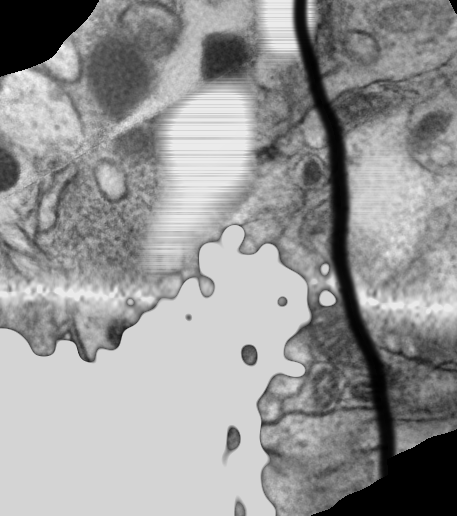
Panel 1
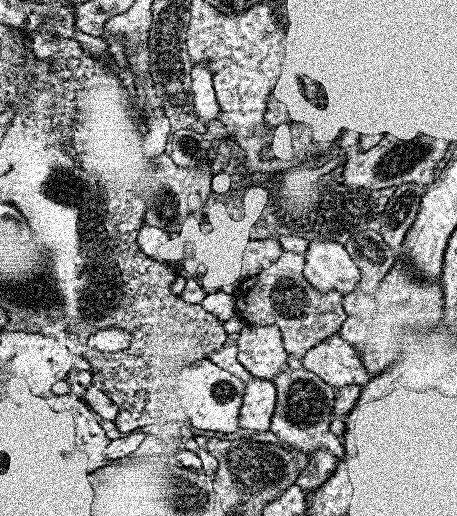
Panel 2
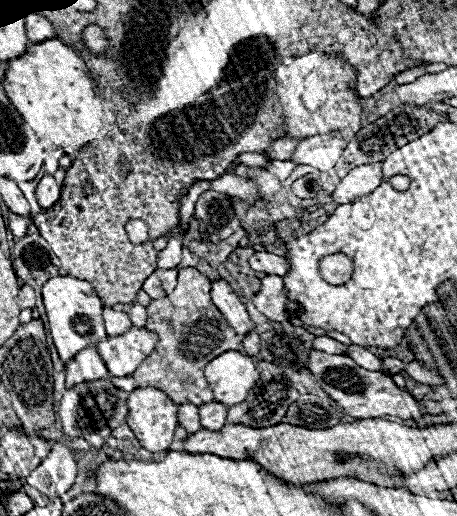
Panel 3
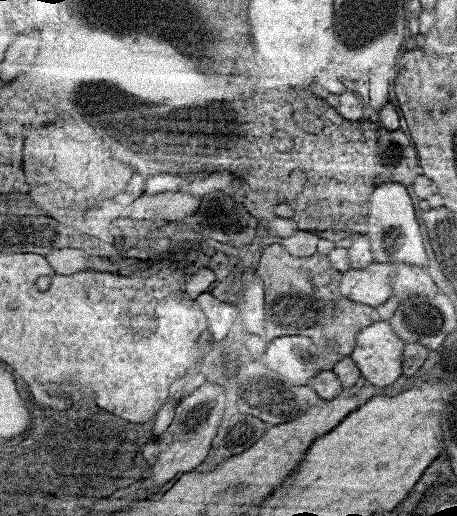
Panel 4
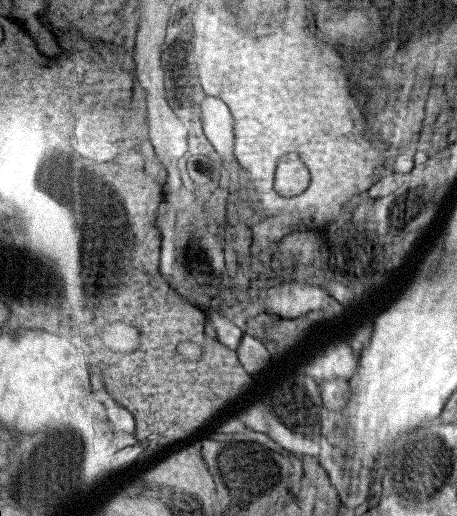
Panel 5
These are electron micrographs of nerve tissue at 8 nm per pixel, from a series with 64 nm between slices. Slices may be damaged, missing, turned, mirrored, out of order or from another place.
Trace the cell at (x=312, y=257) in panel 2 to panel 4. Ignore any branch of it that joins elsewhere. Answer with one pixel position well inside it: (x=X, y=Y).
(x=294, y=359)

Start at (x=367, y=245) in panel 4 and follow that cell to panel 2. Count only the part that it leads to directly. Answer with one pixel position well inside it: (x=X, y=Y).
(x=226, y=358)

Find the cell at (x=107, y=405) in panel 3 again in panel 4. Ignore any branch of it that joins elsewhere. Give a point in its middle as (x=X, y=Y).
(x=421, y=319)

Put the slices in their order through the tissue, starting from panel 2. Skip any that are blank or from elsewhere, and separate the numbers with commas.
2, 1, 5, 3, 4

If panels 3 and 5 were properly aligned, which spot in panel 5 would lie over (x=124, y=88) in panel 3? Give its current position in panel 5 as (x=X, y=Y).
(x=41, y=304)

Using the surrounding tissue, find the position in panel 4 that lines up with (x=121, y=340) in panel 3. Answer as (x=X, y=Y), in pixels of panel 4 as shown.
(x=362, y=272)

